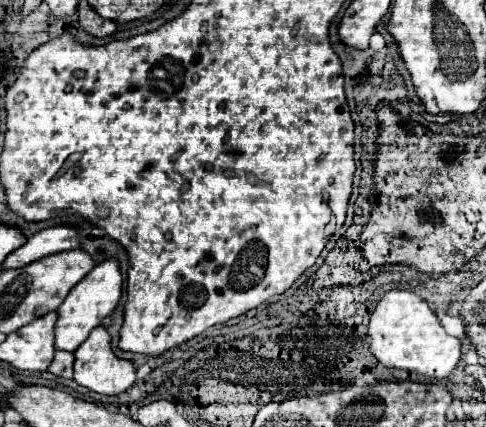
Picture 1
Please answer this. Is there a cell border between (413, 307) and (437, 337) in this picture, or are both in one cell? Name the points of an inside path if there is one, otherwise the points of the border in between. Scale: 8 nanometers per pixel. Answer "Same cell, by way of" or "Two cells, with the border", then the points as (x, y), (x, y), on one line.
Same cell, by way of (421, 328)

